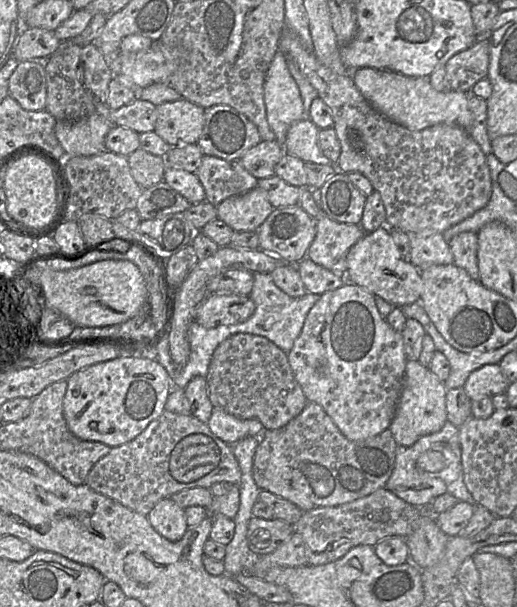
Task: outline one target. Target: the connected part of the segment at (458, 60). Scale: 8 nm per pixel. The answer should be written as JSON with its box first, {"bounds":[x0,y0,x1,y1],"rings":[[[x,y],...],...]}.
{"bounds":[445,33,490,93],"rings":[[[488,33],[477,38],[468,49],[452,56],[445,64],[451,90],[468,93],[480,80],[487,78],[490,60]]]}

